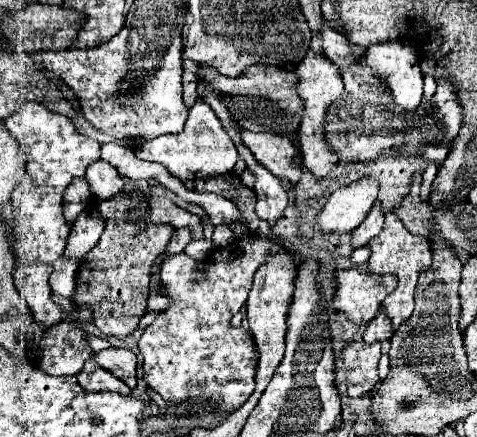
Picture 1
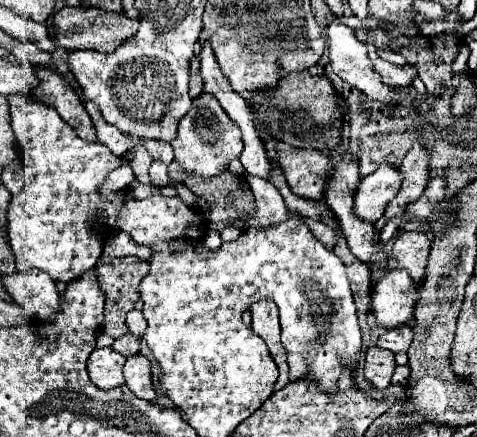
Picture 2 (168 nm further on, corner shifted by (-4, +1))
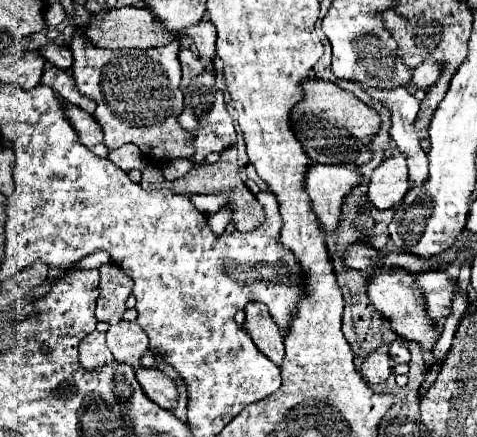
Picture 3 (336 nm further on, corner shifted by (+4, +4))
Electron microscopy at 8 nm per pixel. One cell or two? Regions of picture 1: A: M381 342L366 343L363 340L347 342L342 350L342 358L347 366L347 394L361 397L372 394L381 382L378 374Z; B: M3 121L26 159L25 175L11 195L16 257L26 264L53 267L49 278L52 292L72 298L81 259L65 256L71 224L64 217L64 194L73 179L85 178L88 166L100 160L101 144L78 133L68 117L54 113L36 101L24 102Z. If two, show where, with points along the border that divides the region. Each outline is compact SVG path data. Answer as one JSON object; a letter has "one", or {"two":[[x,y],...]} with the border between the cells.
{"A":"one","B":"one"}

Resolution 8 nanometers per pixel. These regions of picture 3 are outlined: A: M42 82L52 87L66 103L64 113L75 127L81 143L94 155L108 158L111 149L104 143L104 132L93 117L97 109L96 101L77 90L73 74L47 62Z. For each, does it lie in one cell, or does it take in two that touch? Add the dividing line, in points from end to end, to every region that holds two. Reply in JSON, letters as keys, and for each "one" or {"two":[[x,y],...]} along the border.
{"A":{"two":[[66,103],[76,104],[92,115]]}}

